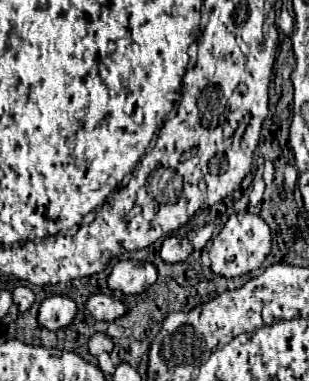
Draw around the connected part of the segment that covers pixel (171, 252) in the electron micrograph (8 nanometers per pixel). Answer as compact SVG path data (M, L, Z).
M166 237L160 249L160 257L166 263L180 263L186 261L186 257L192 253L192 245L186 237Z

